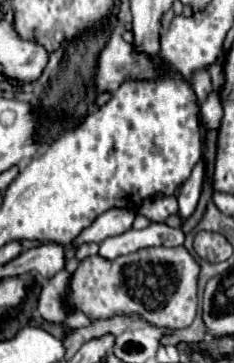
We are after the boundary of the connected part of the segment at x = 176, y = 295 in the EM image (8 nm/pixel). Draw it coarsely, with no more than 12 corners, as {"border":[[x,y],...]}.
{"border":[[183,245],[71,275],[65,305],[89,319],[195,319],[199,263]]}

